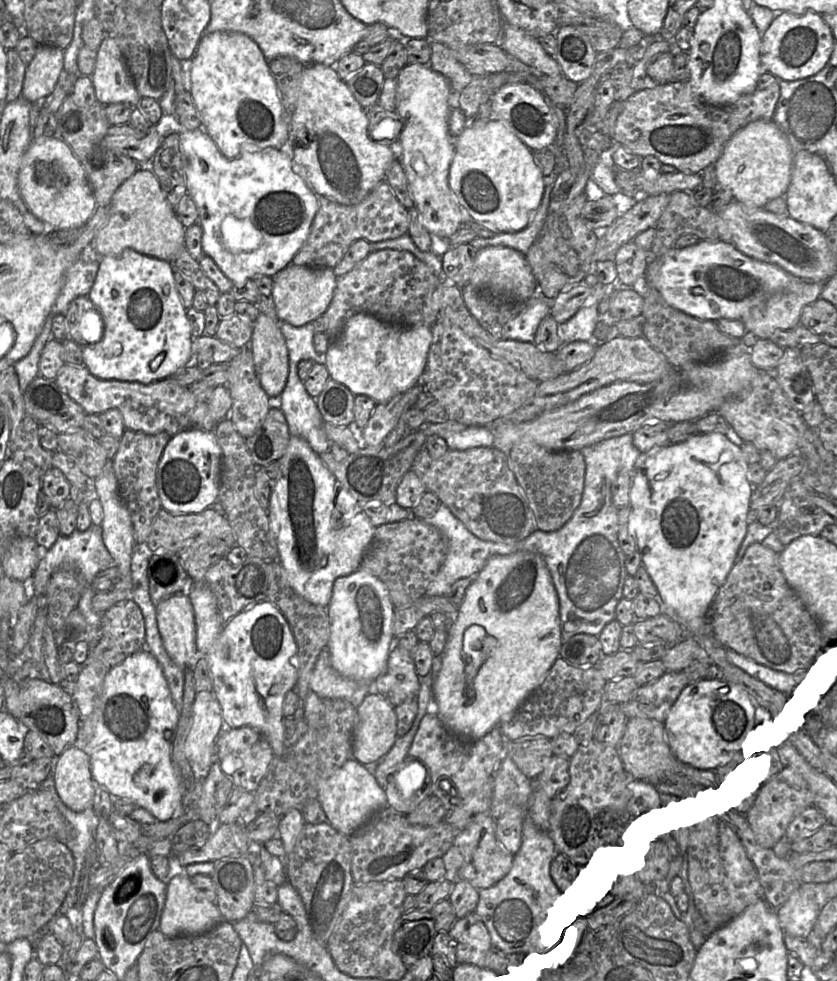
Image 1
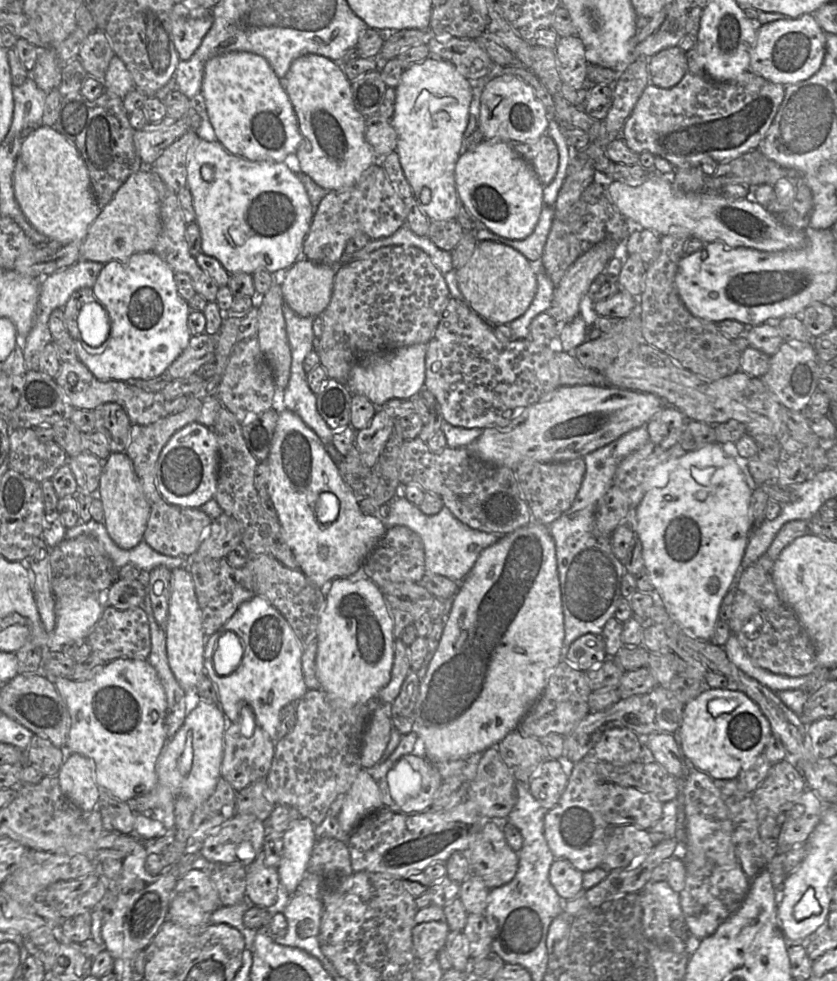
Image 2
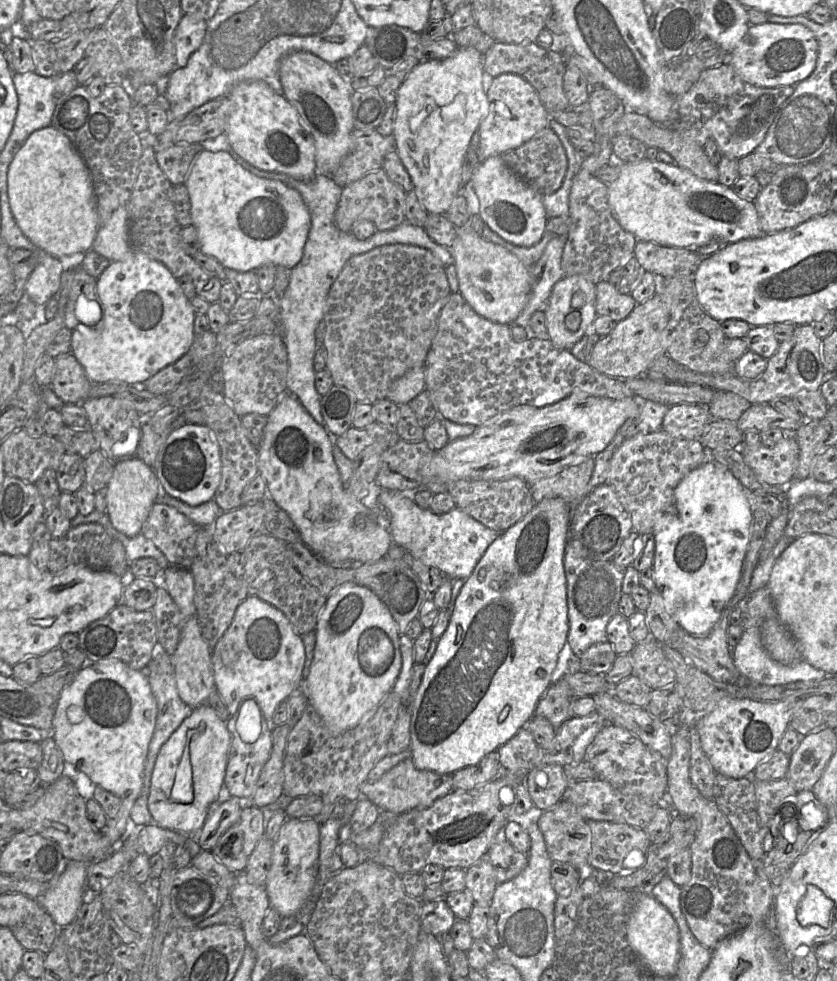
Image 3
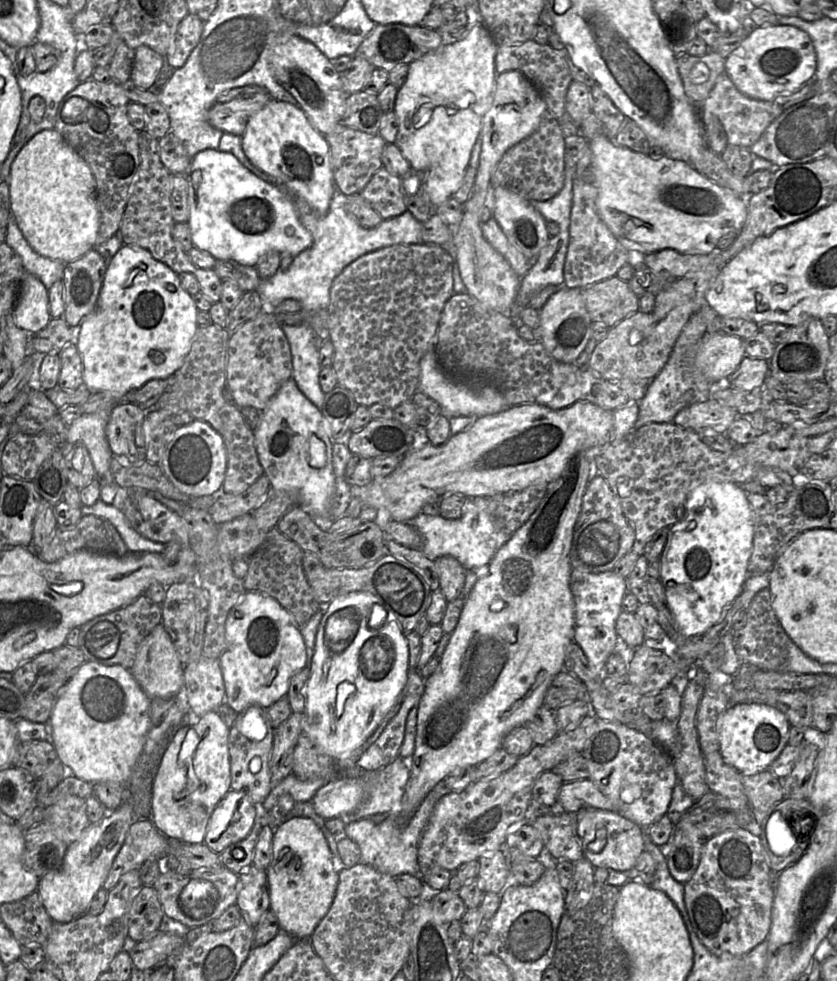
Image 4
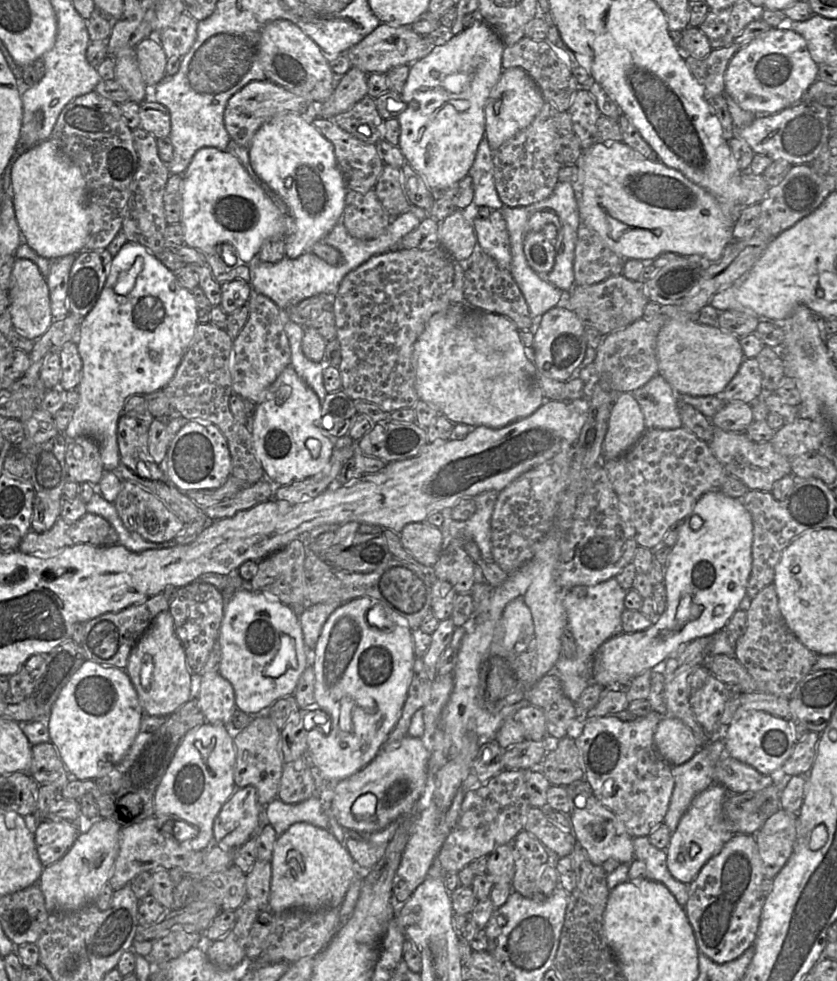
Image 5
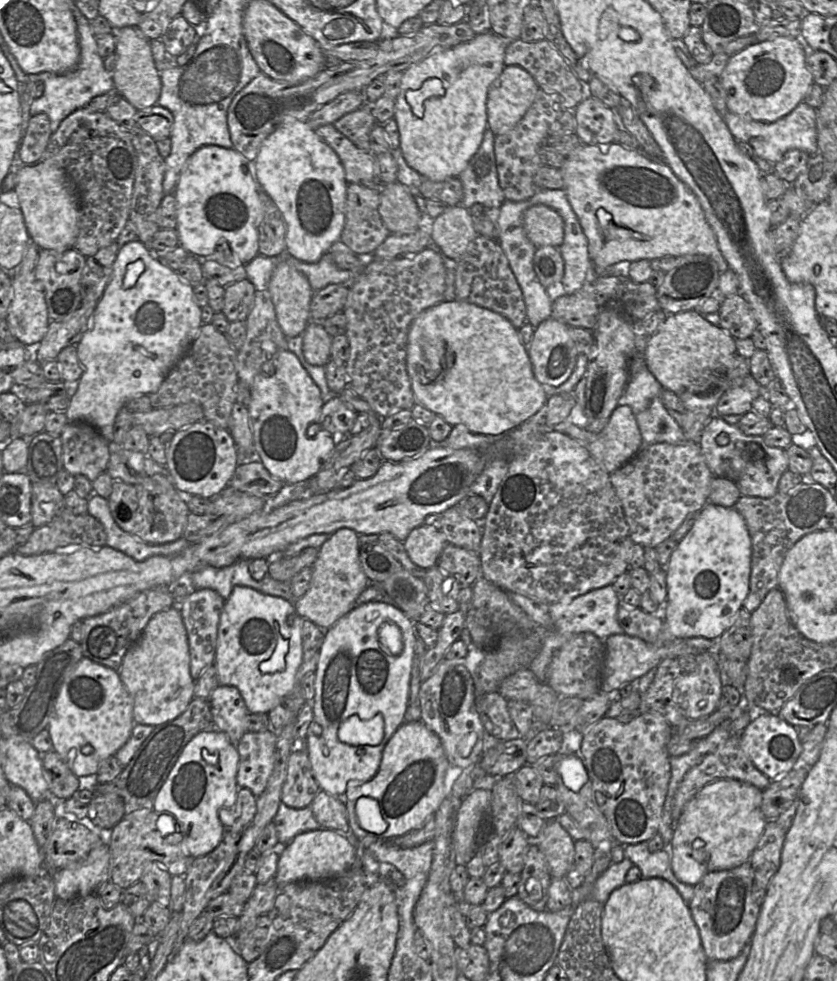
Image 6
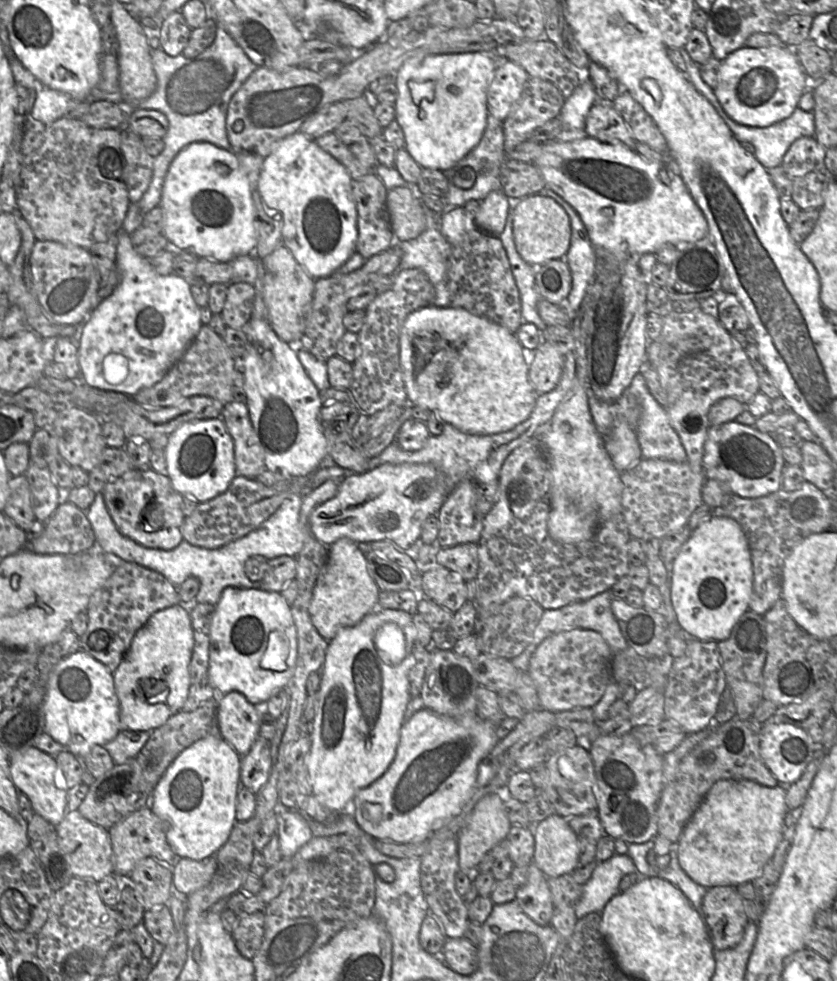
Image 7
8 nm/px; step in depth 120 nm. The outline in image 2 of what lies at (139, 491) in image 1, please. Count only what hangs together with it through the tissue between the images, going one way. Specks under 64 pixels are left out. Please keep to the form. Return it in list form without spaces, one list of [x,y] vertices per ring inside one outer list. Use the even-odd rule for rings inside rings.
[[[189,396],[188,404],[181,412],[167,415],[166,417],[148,425],[131,426],[129,444],[125,450],[125,454],[133,463],[134,471],[150,505],[154,505],[162,498],[156,487],[157,461],[160,452],[175,432],[192,422],[196,422],[203,402],[204,399],[201,397]]]

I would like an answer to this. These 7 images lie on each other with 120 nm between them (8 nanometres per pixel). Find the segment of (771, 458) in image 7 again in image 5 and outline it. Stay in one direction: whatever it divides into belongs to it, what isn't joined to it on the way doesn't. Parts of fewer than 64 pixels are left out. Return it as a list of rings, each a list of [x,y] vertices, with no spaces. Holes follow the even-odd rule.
[[[714,427],[713,438],[708,445],[727,475],[740,479],[749,490],[770,492],[776,481],[792,473],[790,459],[777,453],[770,442],[754,442],[745,433],[728,432]]]

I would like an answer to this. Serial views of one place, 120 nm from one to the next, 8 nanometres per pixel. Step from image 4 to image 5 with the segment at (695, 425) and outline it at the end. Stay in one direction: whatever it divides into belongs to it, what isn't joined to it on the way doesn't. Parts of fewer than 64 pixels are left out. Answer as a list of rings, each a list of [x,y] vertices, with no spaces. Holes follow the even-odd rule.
[[[740,400],[727,401],[711,418],[714,427],[728,432],[744,433],[754,421],[751,405]]]

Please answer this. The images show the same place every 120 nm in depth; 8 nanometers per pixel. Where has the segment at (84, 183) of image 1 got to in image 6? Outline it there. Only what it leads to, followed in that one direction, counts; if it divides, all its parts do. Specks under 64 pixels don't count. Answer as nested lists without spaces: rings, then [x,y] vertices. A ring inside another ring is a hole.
[[[54,160],[22,164],[16,173],[14,189],[30,240],[39,249],[73,248],[78,235],[79,196],[65,170]]]

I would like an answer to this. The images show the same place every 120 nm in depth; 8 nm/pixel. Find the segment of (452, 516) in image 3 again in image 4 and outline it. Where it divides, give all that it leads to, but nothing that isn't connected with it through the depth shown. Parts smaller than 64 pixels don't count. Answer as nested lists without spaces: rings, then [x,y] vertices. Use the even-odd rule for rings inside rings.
[[[466,499],[462,515],[458,519],[445,519],[440,515],[429,516],[422,512],[407,524],[416,528],[421,534],[423,541],[420,550],[427,558],[435,561],[443,556],[451,556],[467,571],[486,569],[498,549],[508,540],[495,527],[489,513],[472,499]]]

